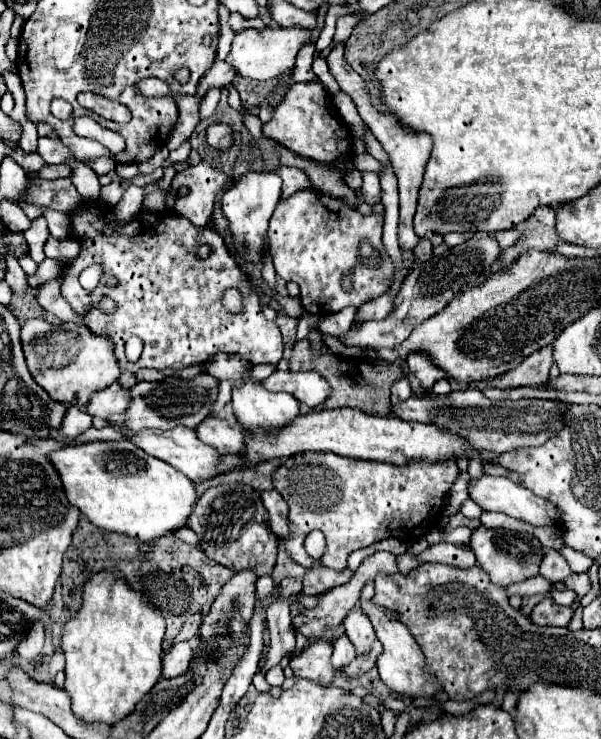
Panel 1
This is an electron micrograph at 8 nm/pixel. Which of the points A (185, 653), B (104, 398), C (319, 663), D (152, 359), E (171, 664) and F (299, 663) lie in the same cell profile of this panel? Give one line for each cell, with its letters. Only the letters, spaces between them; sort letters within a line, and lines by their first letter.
A E
B
C F
D

